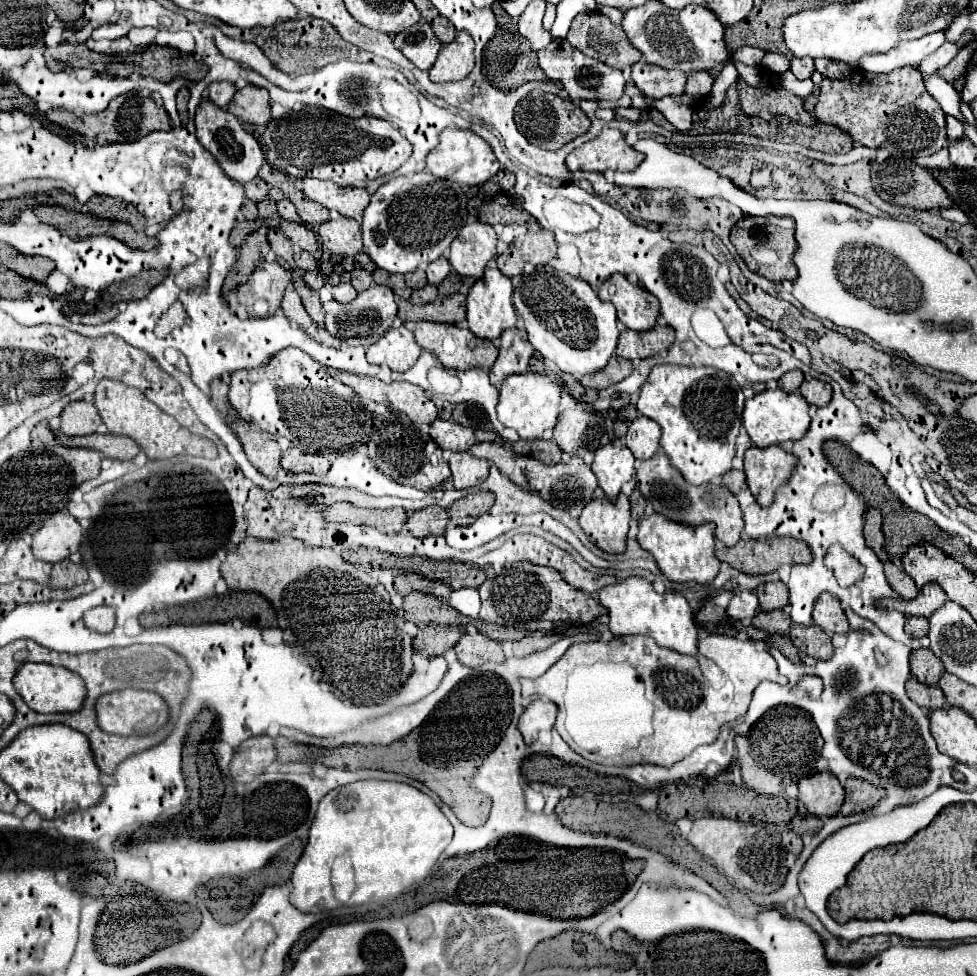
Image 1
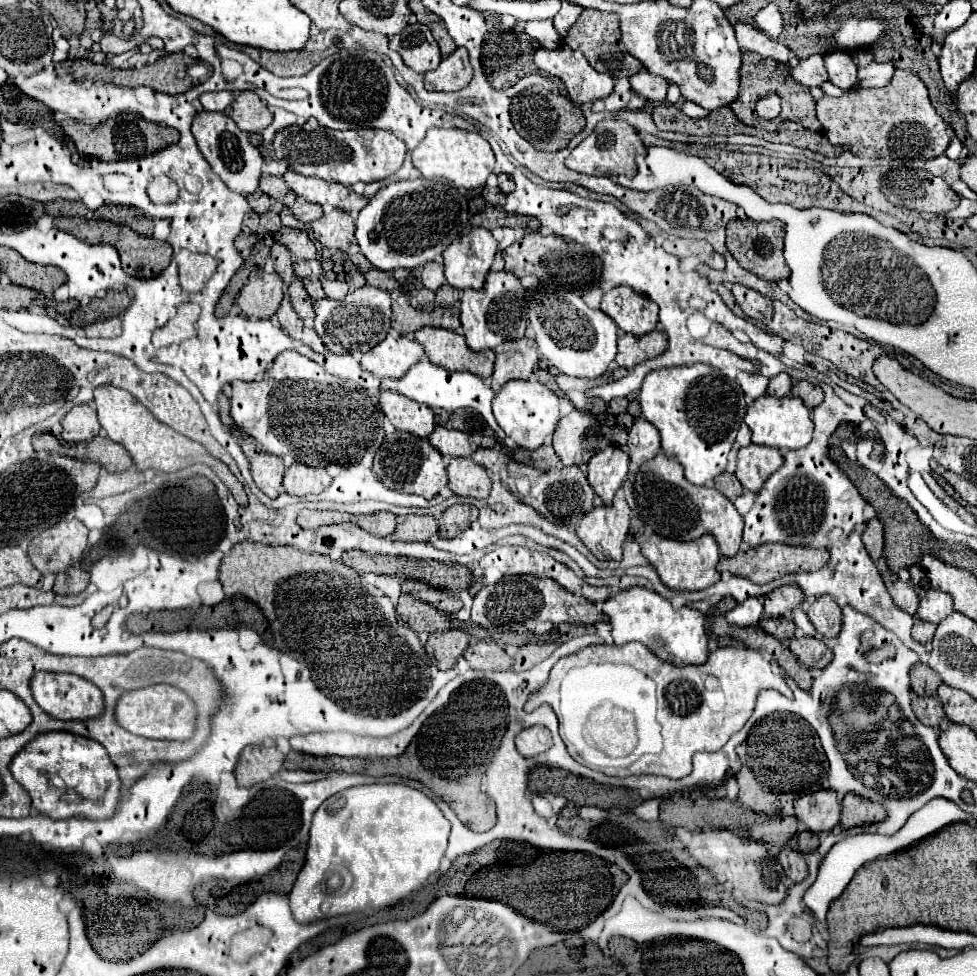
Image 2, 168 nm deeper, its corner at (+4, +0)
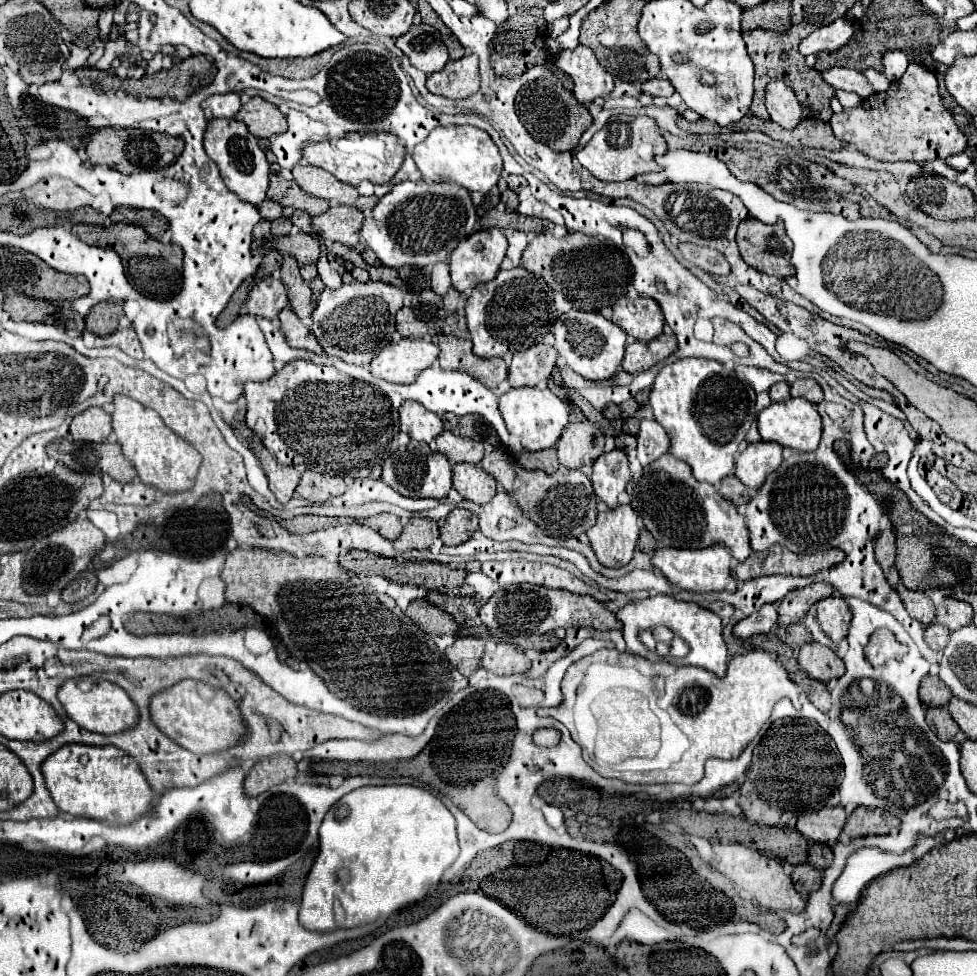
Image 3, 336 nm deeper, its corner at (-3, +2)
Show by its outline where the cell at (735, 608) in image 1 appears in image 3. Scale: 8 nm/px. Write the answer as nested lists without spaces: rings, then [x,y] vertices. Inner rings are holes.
[[[763,605],[763,609],[753,613],[751,617],[741,619],[733,627],[733,635],[741,639],[747,639],[753,635],[765,635],[771,631],[775,623],[777,623],[777,605]]]

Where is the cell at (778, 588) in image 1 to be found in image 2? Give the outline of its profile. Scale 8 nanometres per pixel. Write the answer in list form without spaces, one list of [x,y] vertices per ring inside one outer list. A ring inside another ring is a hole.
[[[782,585],[764,595],[764,615],[778,617],[796,609],[804,601],[798,585]]]

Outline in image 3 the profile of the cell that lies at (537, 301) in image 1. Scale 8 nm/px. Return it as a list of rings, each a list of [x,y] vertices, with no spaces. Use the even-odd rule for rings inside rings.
[[[573,309],[553,325],[553,335],[555,335],[555,347],[559,355],[565,359],[565,363],[575,373],[591,381],[611,379],[617,373],[617,367],[621,365],[621,359],[625,355],[627,335],[609,319],[605,319],[601,313]]]

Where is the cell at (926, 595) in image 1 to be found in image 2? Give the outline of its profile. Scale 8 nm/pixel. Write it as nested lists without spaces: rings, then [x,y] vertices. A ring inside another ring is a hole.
[[[930,589],[926,591],[926,595],[920,597],[920,605],[918,605],[918,619],[922,621],[930,621],[930,623],[940,623],[940,619],[948,617],[948,613],[952,613],[952,597],[946,595],[944,591],[938,589]]]

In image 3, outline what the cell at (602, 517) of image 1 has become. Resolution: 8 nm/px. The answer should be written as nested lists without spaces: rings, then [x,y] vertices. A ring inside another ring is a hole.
[[[619,505],[597,515],[597,523],[587,531],[589,543],[605,567],[625,567],[639,539],[637,513],[629,505]]]

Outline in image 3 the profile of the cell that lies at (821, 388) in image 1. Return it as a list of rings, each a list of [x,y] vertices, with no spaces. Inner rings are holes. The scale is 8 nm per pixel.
[[[795,379],[791,383],[791,397],[803,397],[811,403],[821,403],[823,389],[817,385],[815,379]]]

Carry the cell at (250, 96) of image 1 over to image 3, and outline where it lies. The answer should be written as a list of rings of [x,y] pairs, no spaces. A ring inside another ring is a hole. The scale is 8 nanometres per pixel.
[[[253,97],[249,103],[245,103],[241,111],[235,115],[235,119],[243,121],[249,133],[259,139],[287,131],[285,115],[261,97]]]

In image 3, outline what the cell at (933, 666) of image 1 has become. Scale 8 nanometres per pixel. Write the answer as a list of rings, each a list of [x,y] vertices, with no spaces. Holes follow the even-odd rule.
[[[927,675],[921,681],[921,689],[919,689],[919,697],[925,705],[931,707],[945,707],[951,699],[951,691],[947,689],[947,685],[943,685],[943,681],[939,677],[931,677]]]

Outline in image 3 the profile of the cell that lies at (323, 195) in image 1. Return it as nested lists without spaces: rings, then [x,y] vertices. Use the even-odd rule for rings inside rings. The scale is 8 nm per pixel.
[[[295,165],[293,177],[305,193],[327,200],[330,203],[329,207],[349,205],[364,212],[372,210],[379,201],[376,196],[359,195],[355,187],[341,183],[331,173],[319,169],[319,167],[313,167],[313,165]]]

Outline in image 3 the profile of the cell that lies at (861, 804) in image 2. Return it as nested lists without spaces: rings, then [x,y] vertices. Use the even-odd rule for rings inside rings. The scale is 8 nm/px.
[[[859,807],[851,813],[845,825],[845,833],[851,839],[890,833],[892,828],[898,828],[900,820],[883,809],[865,809]]]

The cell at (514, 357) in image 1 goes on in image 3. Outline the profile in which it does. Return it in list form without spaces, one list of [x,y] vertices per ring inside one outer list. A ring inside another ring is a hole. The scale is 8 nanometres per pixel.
[[[545,343],[533,345],[523,353],[515,353],[509,367],[511,387],[535,387],[541,381],[547,381],[557,365],[557,349]]]

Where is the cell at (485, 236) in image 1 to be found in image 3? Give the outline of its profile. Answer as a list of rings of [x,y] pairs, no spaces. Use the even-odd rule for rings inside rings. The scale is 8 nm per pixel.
[[[481,229],[463,239],[451,253],[453,289],[467,293],[479,283],[495,279],[507,251],[507,237],[501,229]]]

